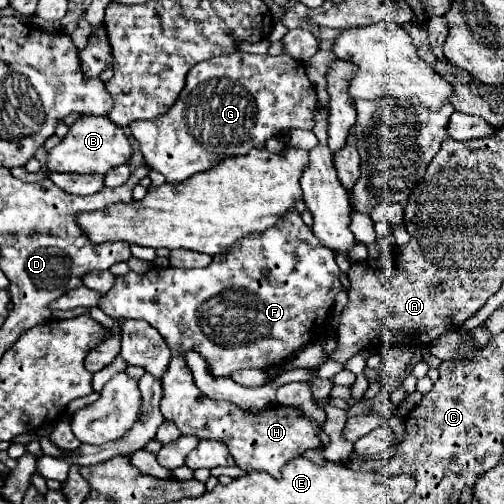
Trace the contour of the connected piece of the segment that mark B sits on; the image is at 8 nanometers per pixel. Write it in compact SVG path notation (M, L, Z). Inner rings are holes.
M80 117L68 131L68 135L48 151L48 169L58 173L100 173L106 175L116 165L128 163L132 157L132 145L122 127L108 117Z

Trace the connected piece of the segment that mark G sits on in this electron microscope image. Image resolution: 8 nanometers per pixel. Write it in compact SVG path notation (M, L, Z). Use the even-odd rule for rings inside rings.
M230 53L196 63L186 75L186 87L182 89L178 101L170 107L170 111L156 119L136 121L130 125L130 131L140 141L140 151L146 159L146 165L162 173L166 177L166 183L178 185L194 173L210 169L220 159L226 159L226 151L228 157L246 155L254 147L264 147L266 139L272 135L280 135L290 129L312 129L316 125L316 105L318 97L312 81L306 75L306 67L292 55L282 53L278 57L272 57Z

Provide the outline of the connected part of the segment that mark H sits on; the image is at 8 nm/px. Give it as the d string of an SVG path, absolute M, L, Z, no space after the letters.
M180 355L170 361L168 373L162 377L162 389L164 397L160 403L160 411L166 421L172 421L182 435L222 441L230 449L236 465L246 471L280 473L280 469L294 457L304 455L308 449L316 449L318 445L322 445L318 437L322 427L298 407L278 403L276 407L262 409L260 413L250 413L234 403L212 401L204 397L204 393L196 389L192 373L186 369Z

